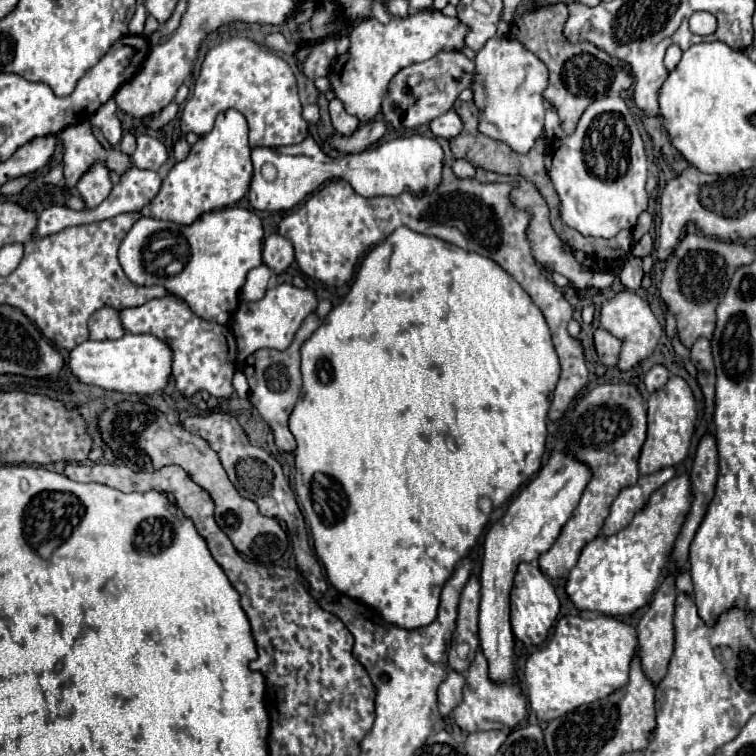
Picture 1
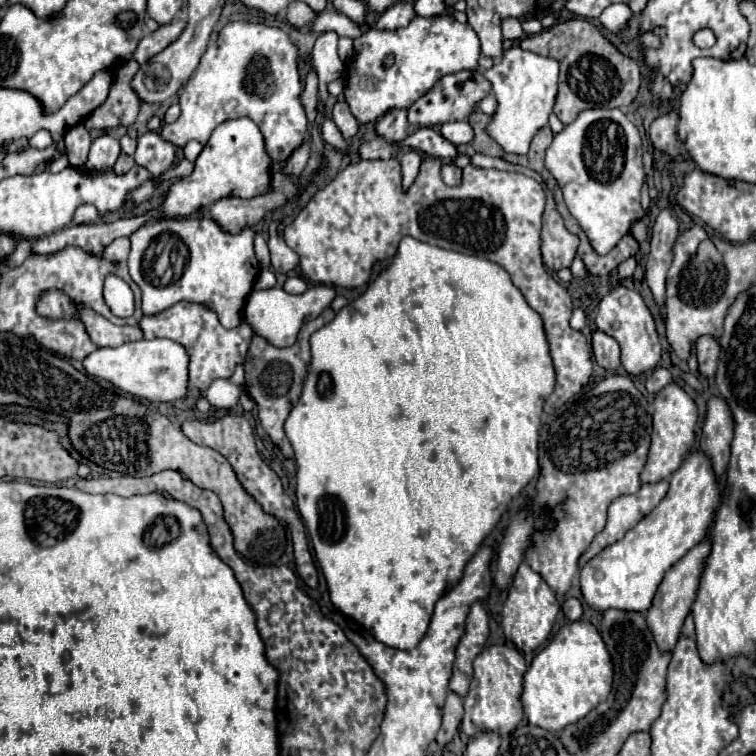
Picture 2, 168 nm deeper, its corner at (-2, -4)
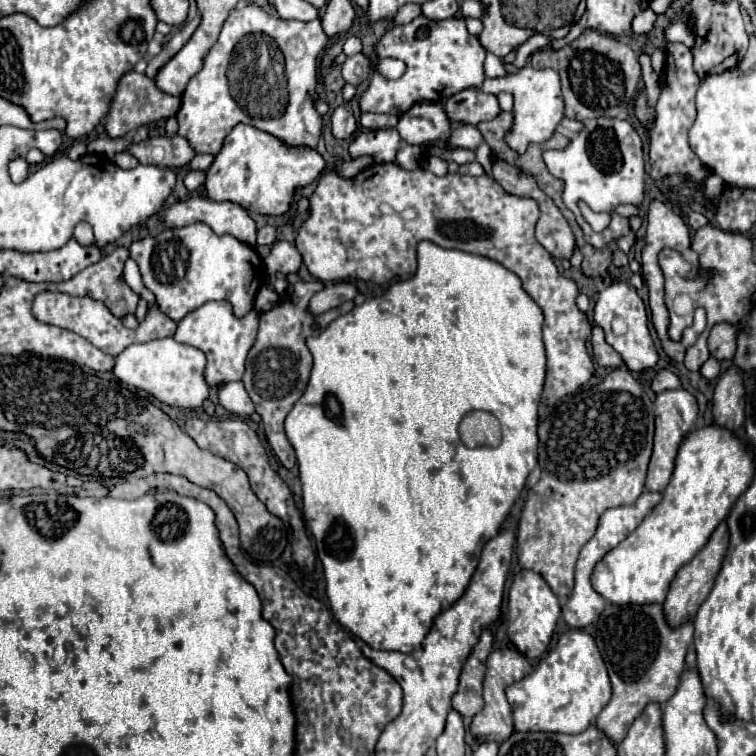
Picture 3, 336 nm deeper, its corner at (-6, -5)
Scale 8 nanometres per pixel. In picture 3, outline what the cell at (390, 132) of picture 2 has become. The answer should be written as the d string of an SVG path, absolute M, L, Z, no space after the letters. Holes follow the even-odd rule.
M419 102L401 114L397 132L405 144L425 144L431 140L447 140L449 124L439 102Z

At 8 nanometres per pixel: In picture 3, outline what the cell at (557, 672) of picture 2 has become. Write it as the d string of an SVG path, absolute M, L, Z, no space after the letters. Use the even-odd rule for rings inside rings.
M569 630L561 634L557 646L541 658L537 668L527 678L511 684L505 694L517 732L579 734L595 722L611 700L611 684L595 640L585 630Z

